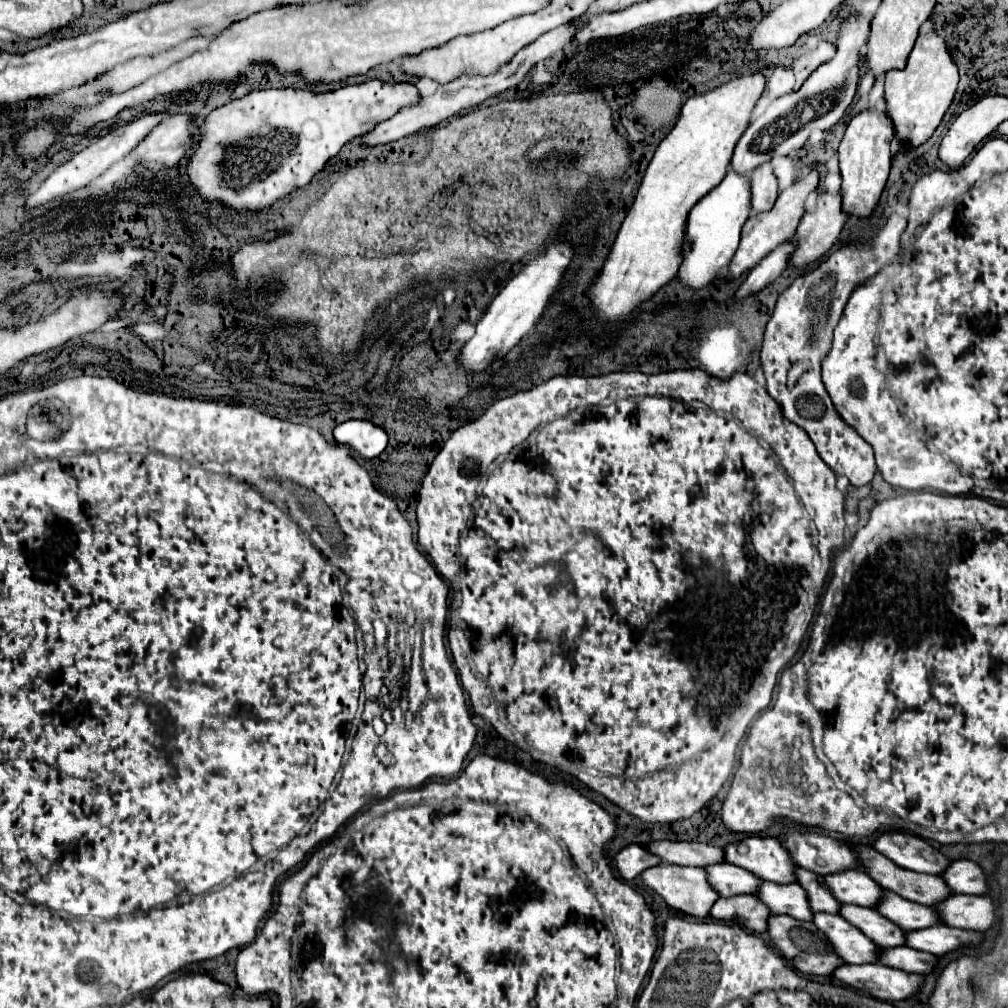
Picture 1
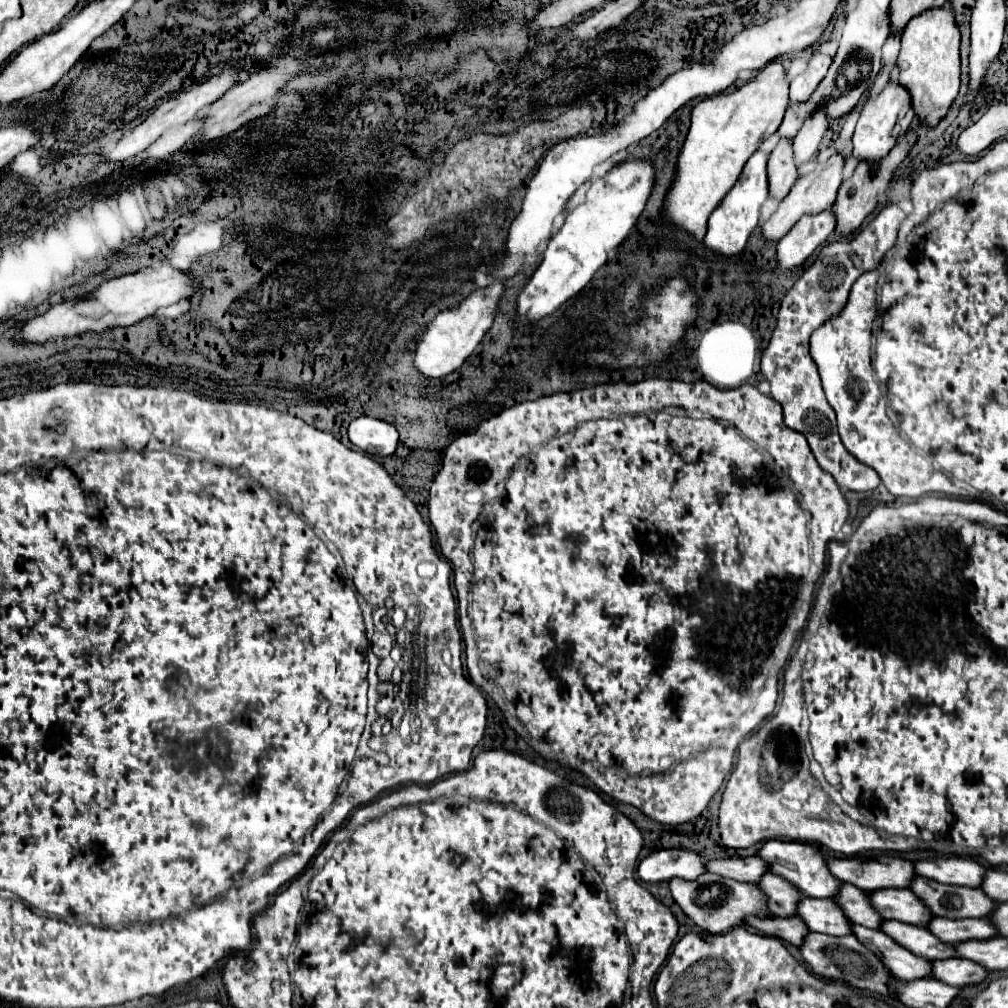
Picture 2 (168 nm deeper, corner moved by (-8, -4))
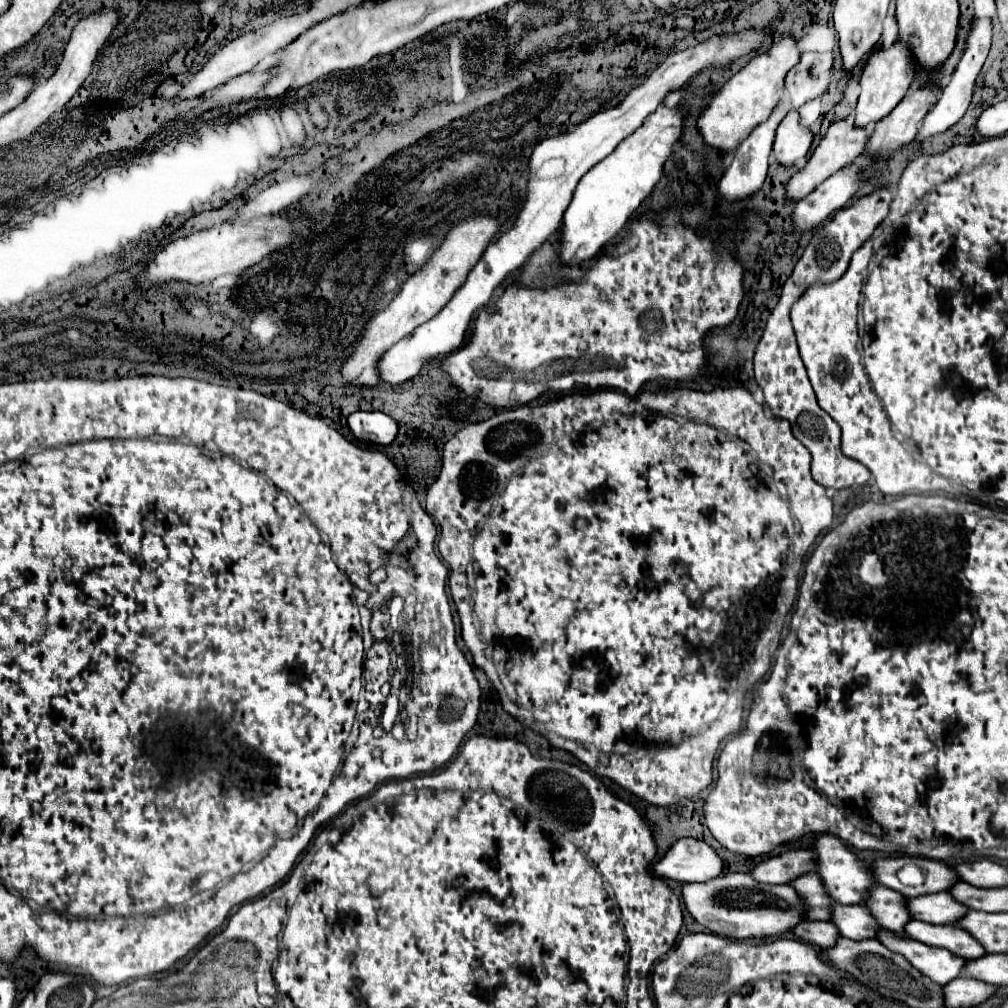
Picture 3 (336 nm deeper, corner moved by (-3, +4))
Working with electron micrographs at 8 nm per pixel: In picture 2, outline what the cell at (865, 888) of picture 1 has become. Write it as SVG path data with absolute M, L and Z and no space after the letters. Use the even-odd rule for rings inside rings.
M876 890L870 892L874 908L886 918L886 920L900 920L906 924L926 926L934 914L914 896L912 890Z

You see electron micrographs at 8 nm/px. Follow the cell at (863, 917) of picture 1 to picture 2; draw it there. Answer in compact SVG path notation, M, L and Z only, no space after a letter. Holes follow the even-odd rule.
M886 920L886 924L882 926L882 932L892 936L898 944L908 948L910 952L916 952L918 956L924 956L928 960L956 958L954 956L954 946L934 938L934 934L924 926L902 924L898 920Z

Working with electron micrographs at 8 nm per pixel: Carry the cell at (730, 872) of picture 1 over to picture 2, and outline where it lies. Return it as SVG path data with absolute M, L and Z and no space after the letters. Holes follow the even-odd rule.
M766 874L760 880L760 890L768 896L768 906L772 910L774 916L778 918L786 918L786 916L796 916L796 908L798 908L798 900L802 898L802 892L790 884L788 880L784 880L778 874Z

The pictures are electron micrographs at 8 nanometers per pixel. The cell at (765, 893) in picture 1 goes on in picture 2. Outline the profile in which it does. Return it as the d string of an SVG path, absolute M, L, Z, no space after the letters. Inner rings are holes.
M806 896L798 904L798 916L812 932L822 932L830 936L852 934L852 922L846 920L846 914L842 912L842 908L838 908L836 900L818 900Z

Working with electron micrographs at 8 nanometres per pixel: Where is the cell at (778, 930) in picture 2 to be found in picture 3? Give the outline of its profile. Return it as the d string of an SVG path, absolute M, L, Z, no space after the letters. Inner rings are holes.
M817 920L799 922L791 930L791 934L807 944L821 946L821 948L829 948L829 944L833 944L833 936L839 936L833 922L817 922Z

